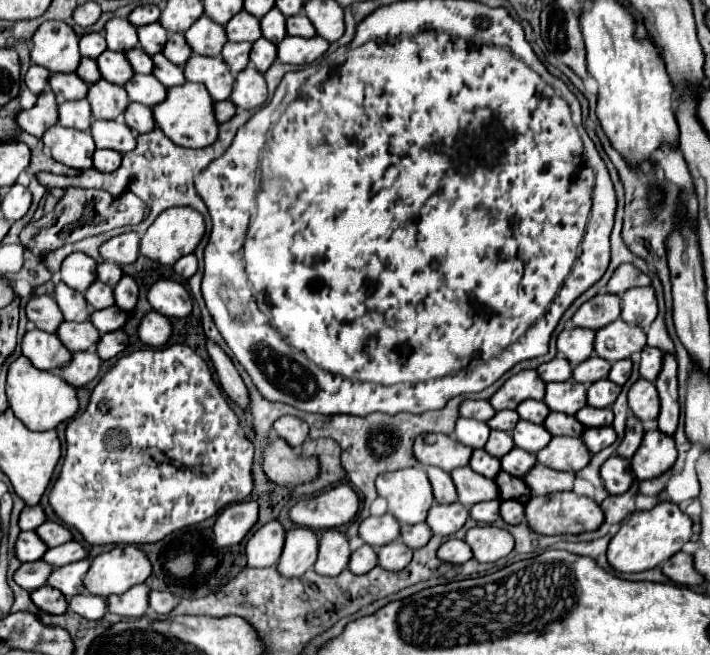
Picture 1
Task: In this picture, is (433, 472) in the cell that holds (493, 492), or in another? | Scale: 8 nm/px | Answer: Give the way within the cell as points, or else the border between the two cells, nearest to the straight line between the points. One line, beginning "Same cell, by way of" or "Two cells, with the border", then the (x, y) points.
Two cells, with the border (450, 472), (451, 479), (453, 479), (453, 483), (455, 484), (457, 490), (458, 502)

